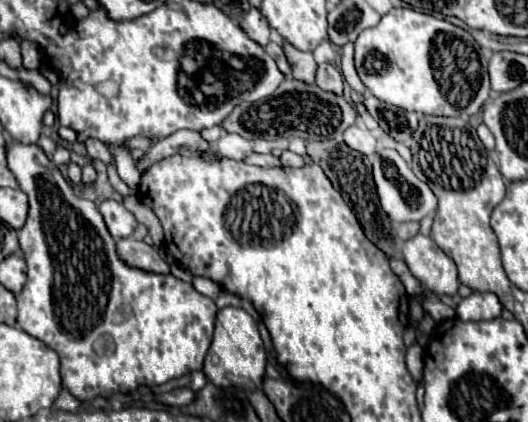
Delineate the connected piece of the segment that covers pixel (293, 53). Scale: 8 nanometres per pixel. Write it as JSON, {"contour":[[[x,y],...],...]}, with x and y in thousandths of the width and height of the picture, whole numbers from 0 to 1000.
{"contour":[[[538,102],[538,121],[542,121],[542,135],[549,140],[557,187],[576,192],[576,197],[595,197],[598,159],[602,159],[595,145],[595,130],[587,121],[564,121],[549,102]]]}

